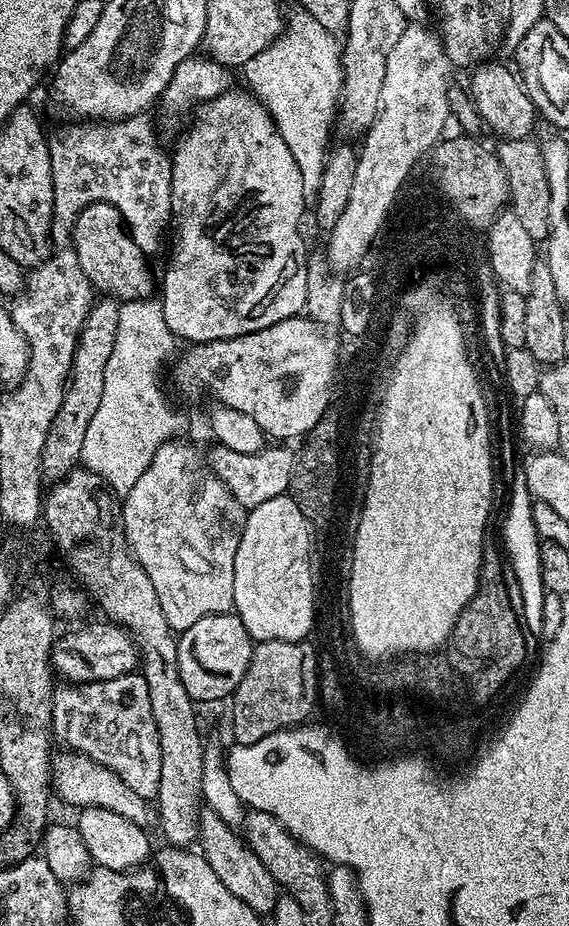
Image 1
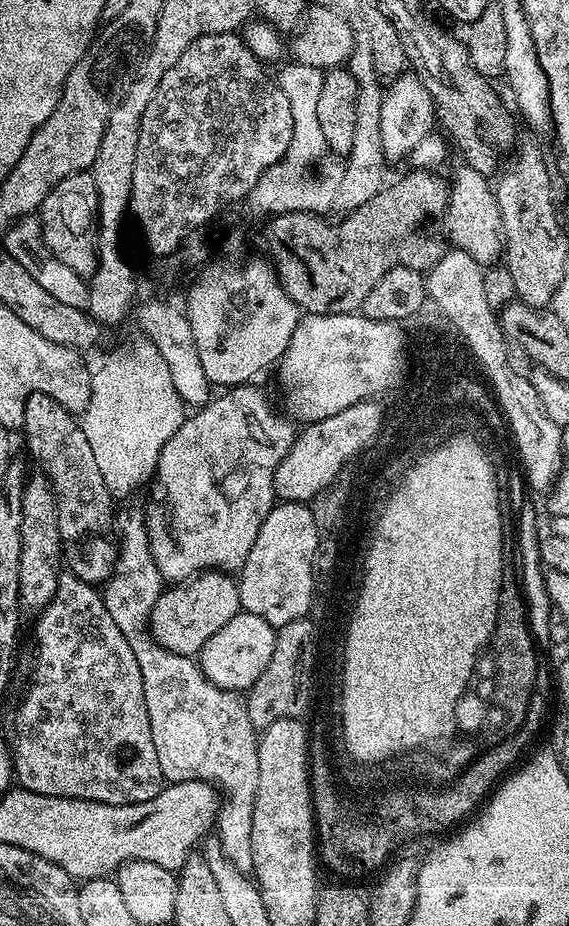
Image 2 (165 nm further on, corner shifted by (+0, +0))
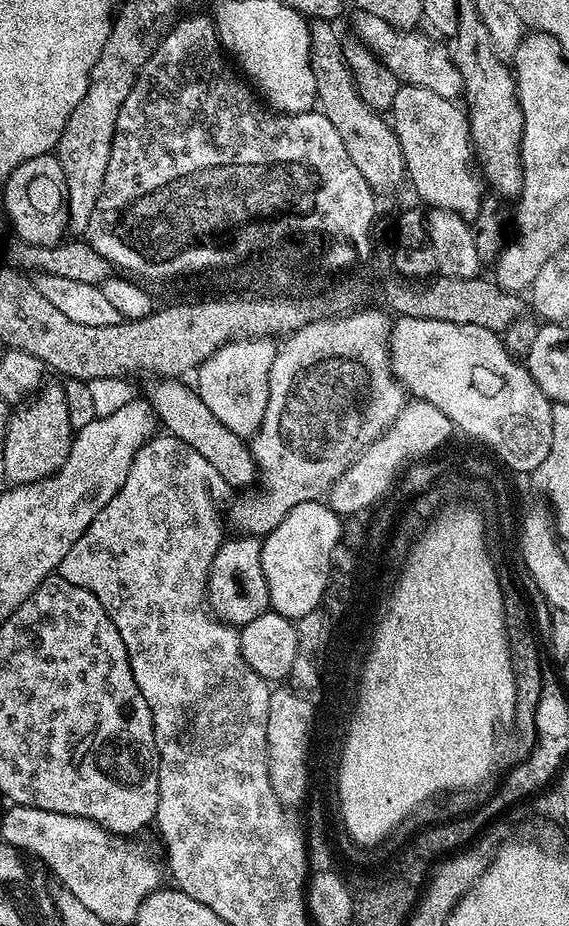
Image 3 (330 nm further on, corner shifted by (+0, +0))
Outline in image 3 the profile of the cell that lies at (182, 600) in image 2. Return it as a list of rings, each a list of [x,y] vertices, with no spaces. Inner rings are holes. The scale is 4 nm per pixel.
[[[236,534],[225,539],[208,575],[208,606],[219,620],[233,626],[254,622],[270,608],[270,590],[262,574],[262,540],[259,536]]]

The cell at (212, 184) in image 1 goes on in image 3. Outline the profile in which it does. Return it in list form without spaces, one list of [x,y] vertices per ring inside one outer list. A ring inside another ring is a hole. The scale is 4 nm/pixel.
[[[267,336],[253,340],[230,340],[216,350],[210,358],[206,358],[206,362],[202,362],[196,369],[194,373],[196,393],[200,395],[202,402],[206,402],[206,406],[210,406],[214,418],[218,418],[218,422],[222,422],[226,430],[245,438],[251,438],[259,432],[266,414],[266,402],[270,398],[268,379],[270,378],[270,366],[274,366],[277,347],[277,341]]]

